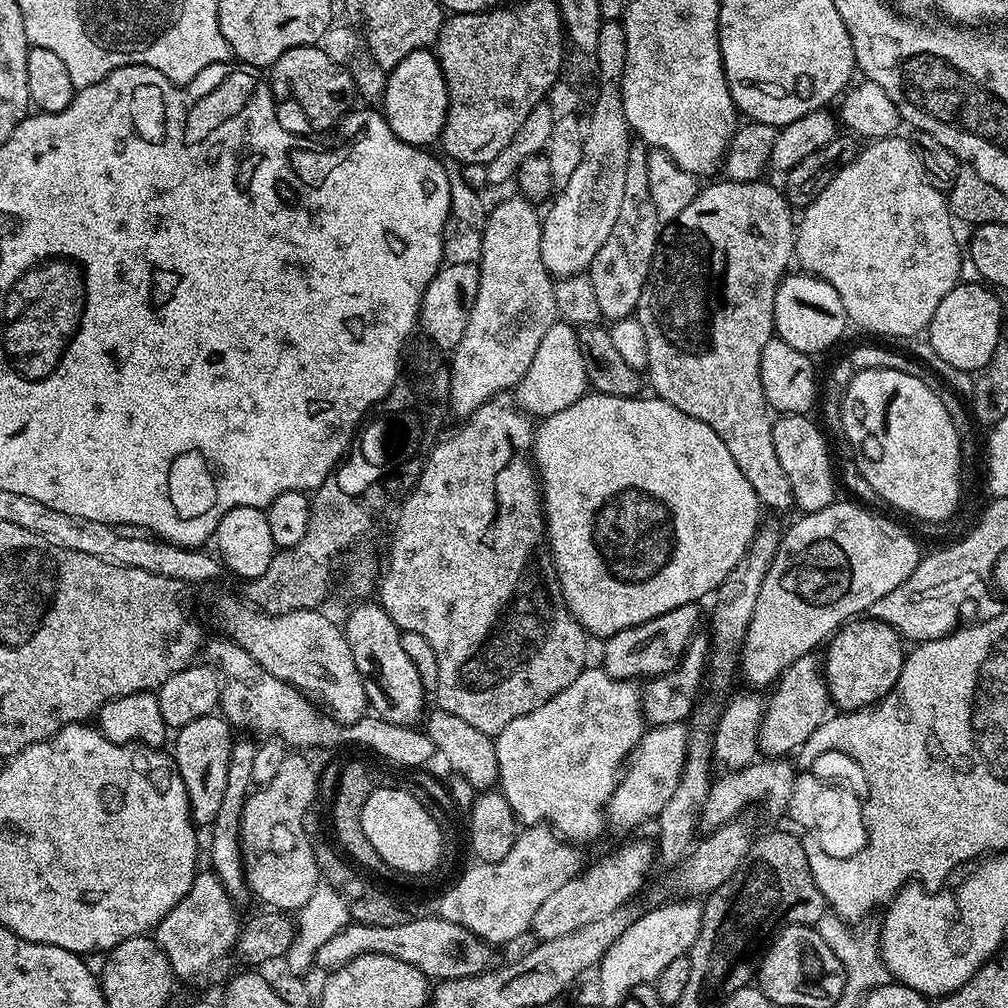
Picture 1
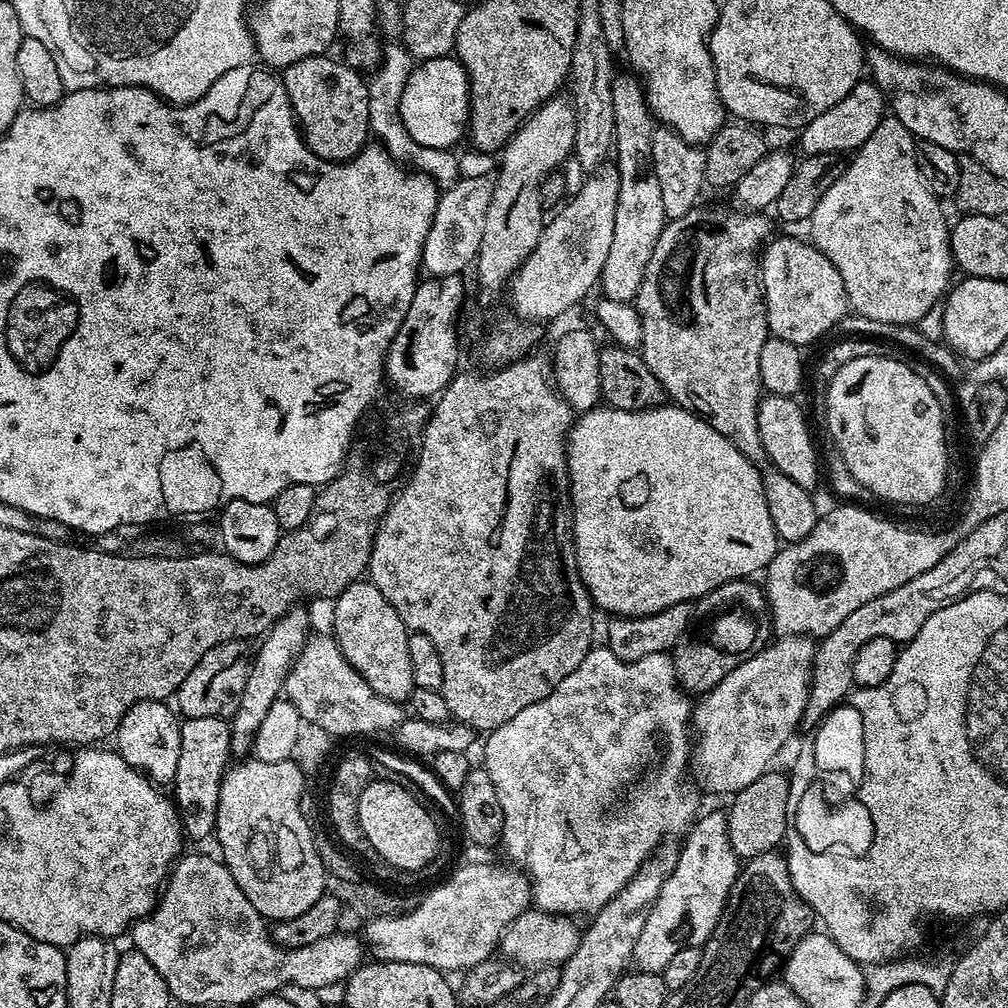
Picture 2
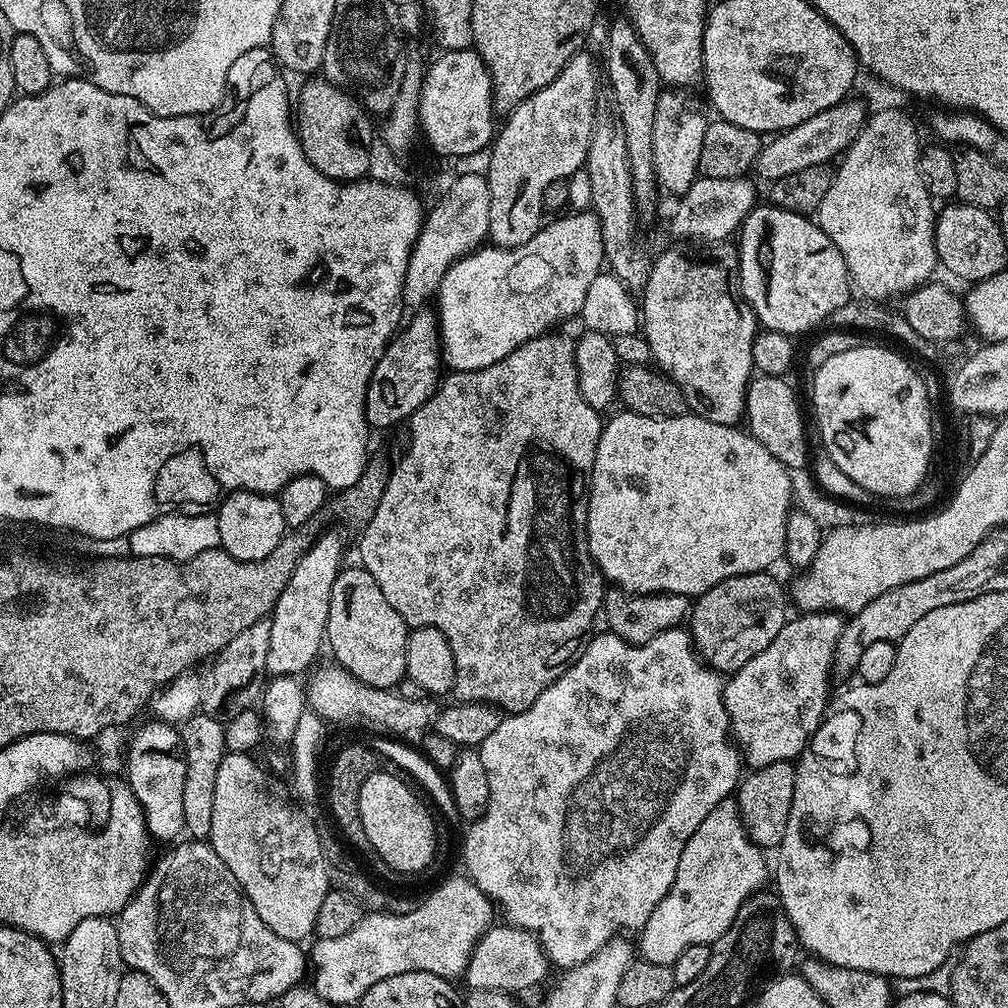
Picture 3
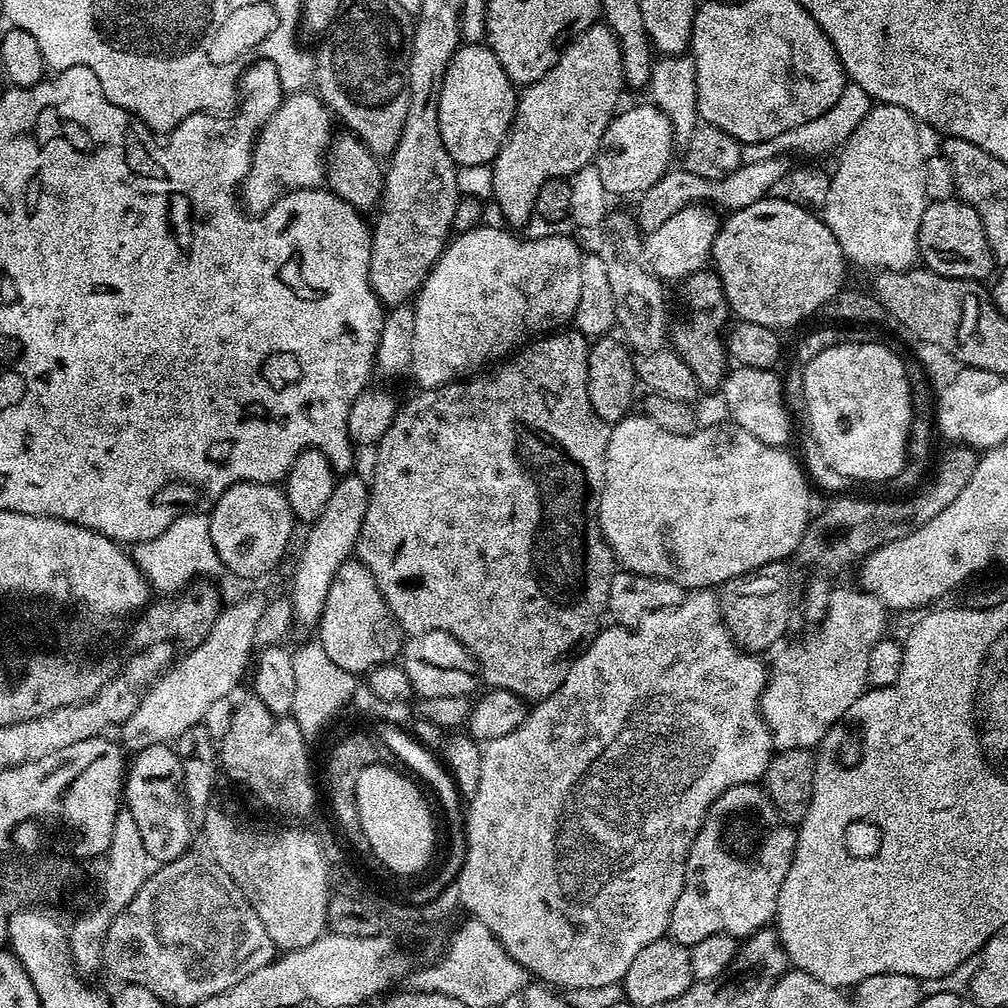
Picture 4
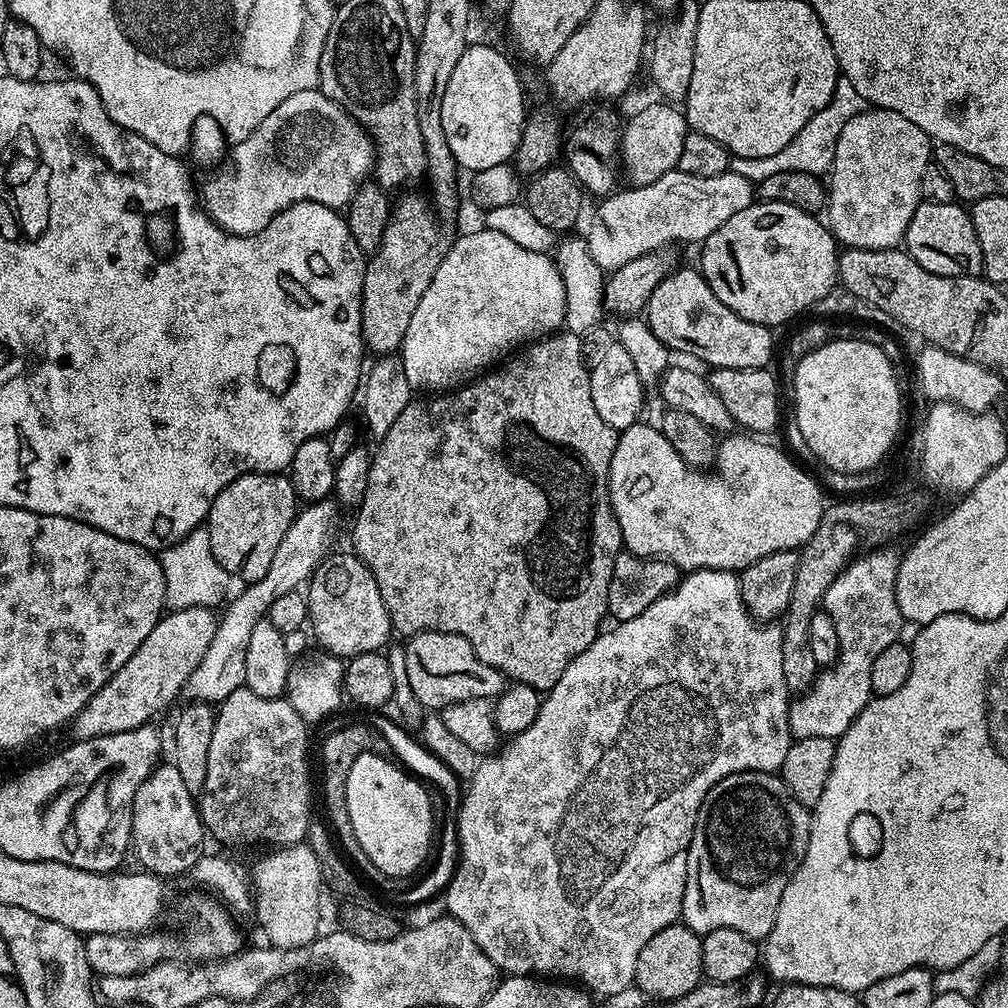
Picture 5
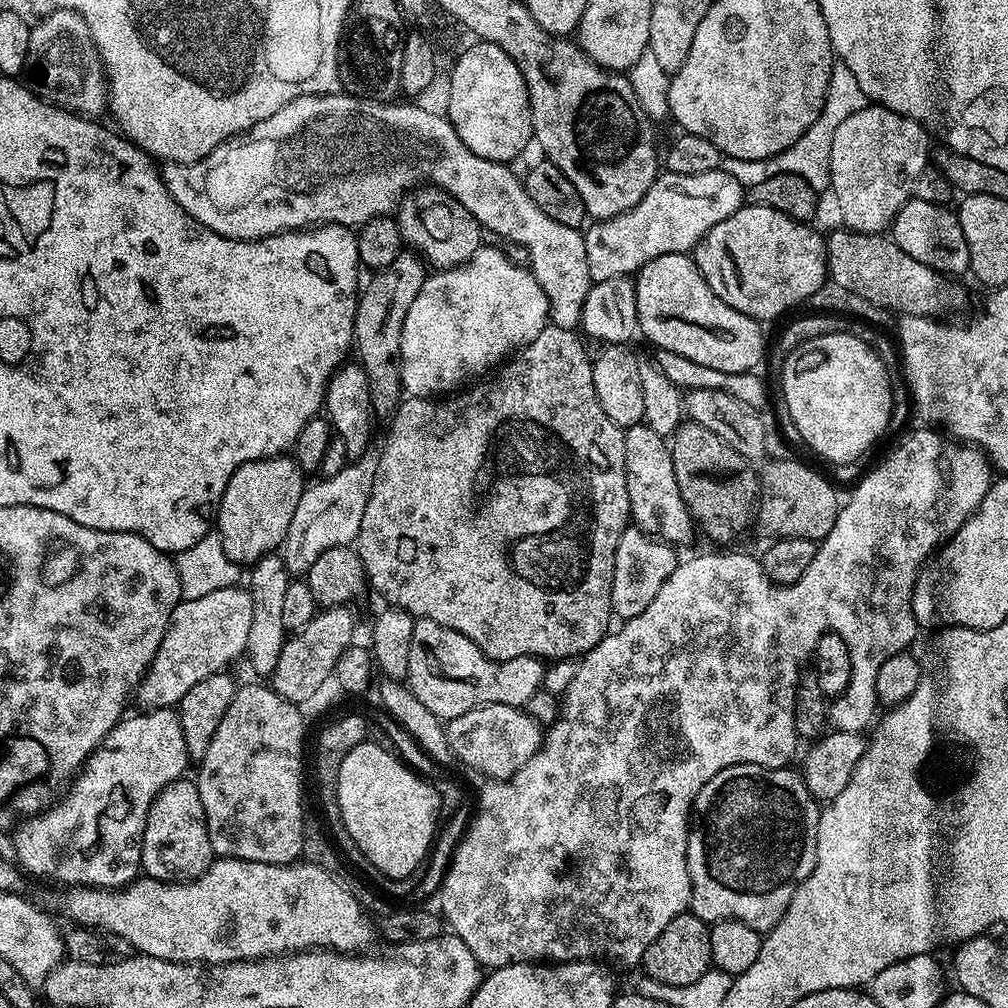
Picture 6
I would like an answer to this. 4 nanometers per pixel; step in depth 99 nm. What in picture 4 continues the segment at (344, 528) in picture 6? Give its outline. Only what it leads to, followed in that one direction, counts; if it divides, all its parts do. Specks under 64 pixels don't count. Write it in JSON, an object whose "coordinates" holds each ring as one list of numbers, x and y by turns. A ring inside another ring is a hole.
{"coordinates":[[252,594,230,606,225,605,202,643,189,649,182,662,177,661,147,689,134,714,118,730,119,743,127,753,144,752,154,745,179,741,190,729,204,722,206,714,215,704,237,686,247,664,249,667,258,622,265,612,267,601,266,596]]}

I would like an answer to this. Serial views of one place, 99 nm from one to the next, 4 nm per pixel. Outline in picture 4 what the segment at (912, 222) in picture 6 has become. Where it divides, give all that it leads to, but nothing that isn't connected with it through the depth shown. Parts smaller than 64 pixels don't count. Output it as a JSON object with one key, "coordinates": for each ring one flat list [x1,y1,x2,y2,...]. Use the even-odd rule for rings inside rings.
{"coordinates":[[959,198,925,203,922,222,918,226,918,246,923,267,940,276,984,282,988,275,993,275,994,261,990,242,986,240,981,209]]}

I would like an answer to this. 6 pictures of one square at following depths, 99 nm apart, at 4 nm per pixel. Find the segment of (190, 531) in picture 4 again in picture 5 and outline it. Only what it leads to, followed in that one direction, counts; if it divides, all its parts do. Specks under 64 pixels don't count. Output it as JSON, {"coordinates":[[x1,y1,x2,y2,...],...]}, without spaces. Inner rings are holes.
{"coordinates":[[207,527,194,529,186,538,172,544,159,553,162,574,166,578,165,605,169,609,177,608,211,608,216,604,223,605,228,592,230,577,228,571,214,558,214,550,210,550,210,534]]}

